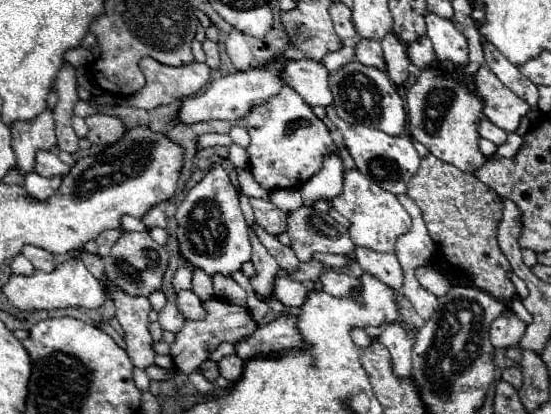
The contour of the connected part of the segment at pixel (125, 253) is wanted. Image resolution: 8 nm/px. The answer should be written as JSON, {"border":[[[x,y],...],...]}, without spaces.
{"border":[[[125,231],[121,235],[121,239],[115,243],[115,247],[109,251],[109,255],[103,257],[103,263],[105,263],[105,275],[111,285],[115,285],[117,289],[121,289],[133,297],[137,297],[137,295],[149,297],[153,291],[161,289],[163,275],[169,265],[169,253],[165,251],[163,245],[155,243],[147,231],[143,231],[143,233]]]}

